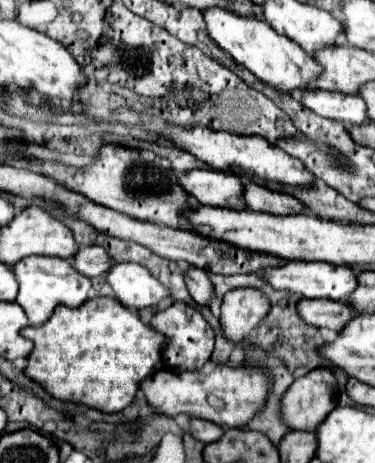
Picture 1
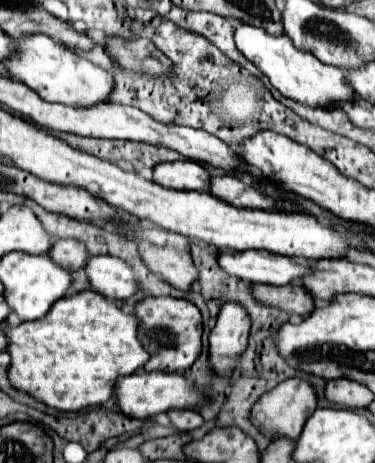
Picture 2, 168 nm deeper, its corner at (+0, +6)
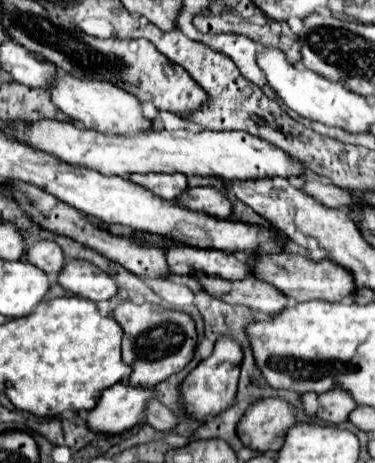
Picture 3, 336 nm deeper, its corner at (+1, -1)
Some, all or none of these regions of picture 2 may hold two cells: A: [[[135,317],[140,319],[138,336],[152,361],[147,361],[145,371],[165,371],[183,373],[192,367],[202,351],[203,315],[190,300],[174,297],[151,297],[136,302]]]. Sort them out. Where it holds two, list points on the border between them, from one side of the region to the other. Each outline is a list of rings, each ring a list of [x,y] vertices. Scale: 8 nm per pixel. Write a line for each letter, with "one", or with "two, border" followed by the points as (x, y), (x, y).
A: one

